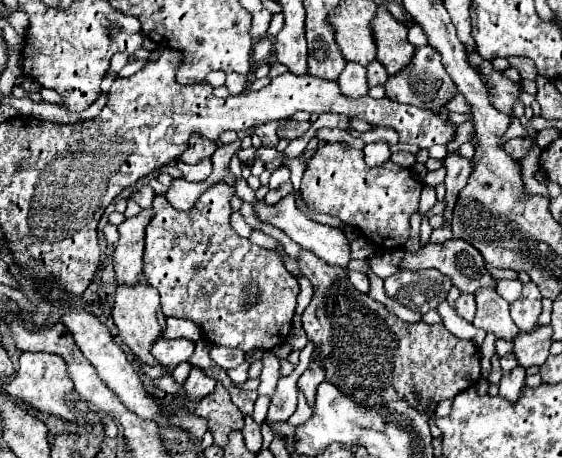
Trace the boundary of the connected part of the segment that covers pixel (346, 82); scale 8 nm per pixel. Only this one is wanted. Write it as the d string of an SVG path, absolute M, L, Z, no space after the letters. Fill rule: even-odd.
M346 63L344 71L338 77L338 85L340 91L346 97L360 97L360 95L368 95L368 83L366 83L366 67L358 65L358 63Z

